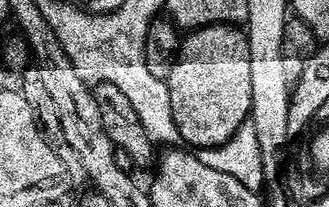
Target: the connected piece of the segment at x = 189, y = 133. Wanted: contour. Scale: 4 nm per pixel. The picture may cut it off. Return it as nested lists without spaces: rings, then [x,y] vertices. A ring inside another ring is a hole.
[[[233,25],[201,28],[189,36],[182,44],[185,59],[176,70],[176,84],[172,88],[178,99],[179,135],[193,149],[217,149],[229,144],[253,113],[255,66],[250,43],[247,33]]]

